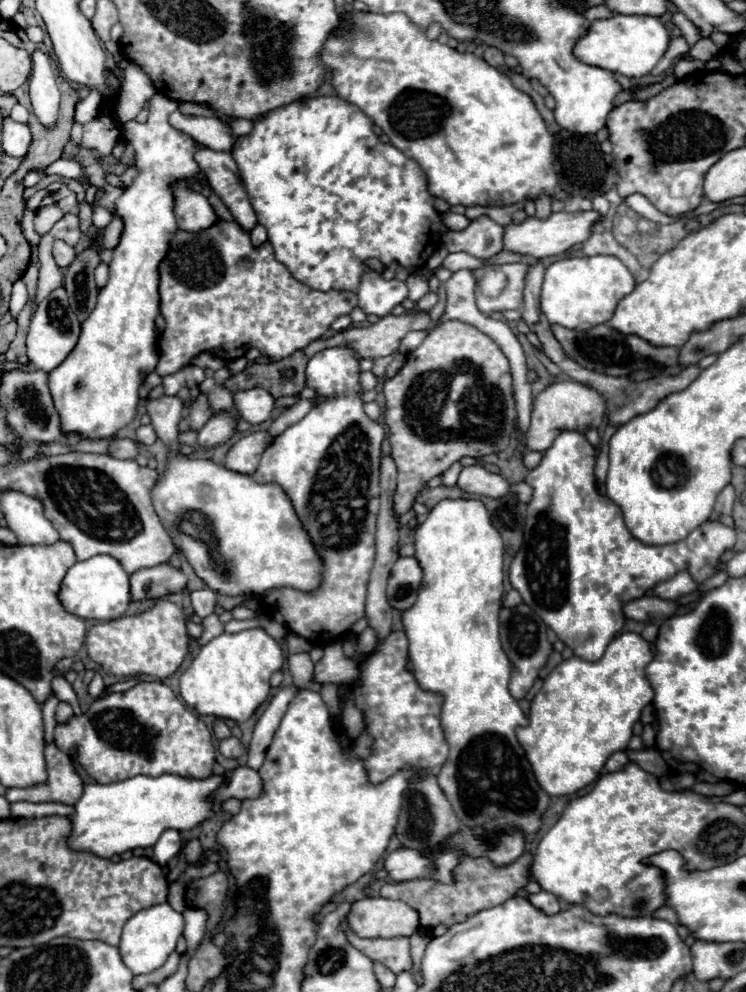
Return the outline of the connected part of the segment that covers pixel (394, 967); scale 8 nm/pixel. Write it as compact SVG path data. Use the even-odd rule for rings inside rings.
M344 924L344 930L348 936L348 942L354 948L358 948L360 952L364 952L366 956L370 956L370 960L382 962L394 974L404 972L404 970L412 970L414 962L412 962L412 956L408 952L408 938L406 936L398 936L398 938L390 938L390 940L358 938L346 924Z

